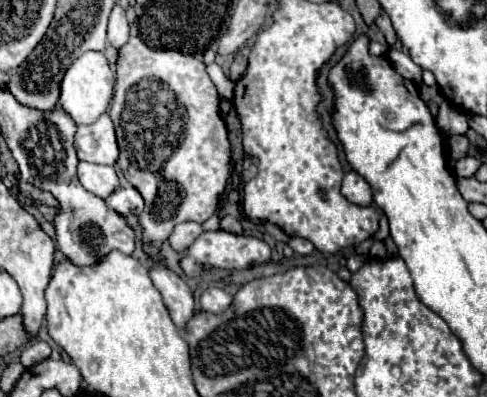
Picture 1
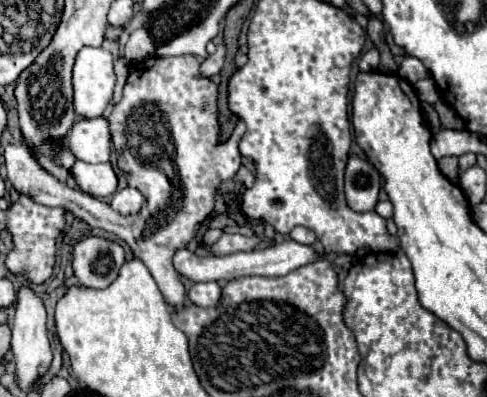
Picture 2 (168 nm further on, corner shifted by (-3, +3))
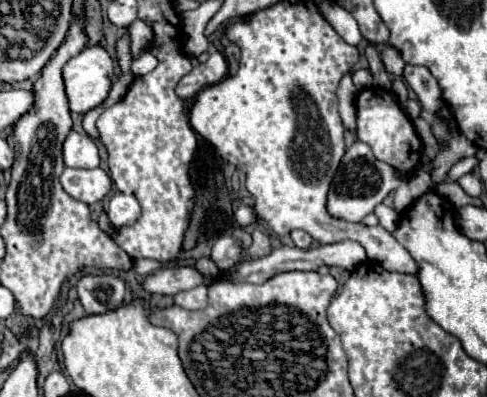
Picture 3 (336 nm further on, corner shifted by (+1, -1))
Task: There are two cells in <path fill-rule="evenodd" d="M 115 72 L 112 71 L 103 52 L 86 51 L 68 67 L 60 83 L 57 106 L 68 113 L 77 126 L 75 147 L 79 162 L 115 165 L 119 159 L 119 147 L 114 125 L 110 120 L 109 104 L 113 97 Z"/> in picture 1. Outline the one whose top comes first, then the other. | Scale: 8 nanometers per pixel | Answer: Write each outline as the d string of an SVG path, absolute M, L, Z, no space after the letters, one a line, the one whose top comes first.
M86 51L68 67L60 83L57 106L68 113L76 126L90 125L109 110L115 86L115 72L112 71L103 52Z
M109 113L90 125L77 126L74 143L79 162L117 166L119 147Z

